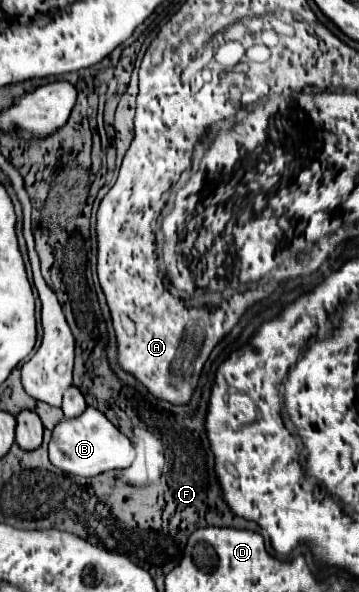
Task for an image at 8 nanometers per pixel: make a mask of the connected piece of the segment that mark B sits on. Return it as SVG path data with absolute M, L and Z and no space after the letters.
M86 408L86 412L80 418L62 420L56 426L50 442L50 462L66 474L76 474L84 478L98 476L106 470L128 468L134 462L134 458L136 450L132 440L124 436L116 426L112 426L110 420L96 408Z

